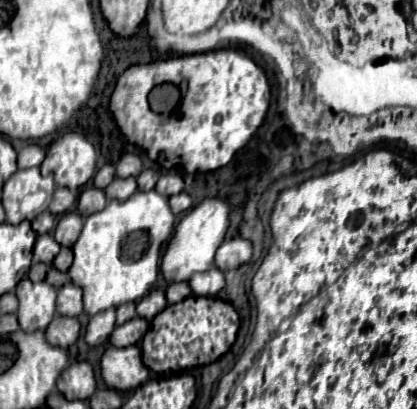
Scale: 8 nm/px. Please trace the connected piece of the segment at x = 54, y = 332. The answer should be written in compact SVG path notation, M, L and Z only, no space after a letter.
M56 315L46 329L46 341L56 347L68 347L76 343L80 335L80 323L74 317Z

